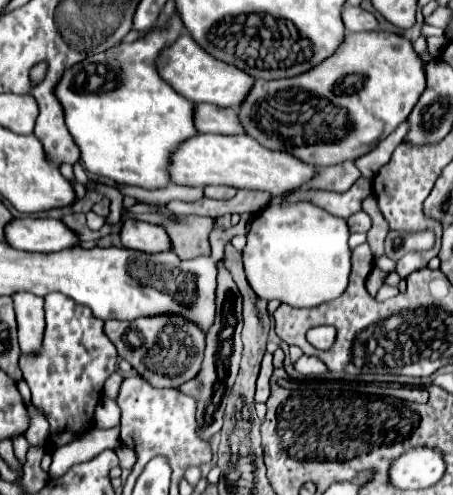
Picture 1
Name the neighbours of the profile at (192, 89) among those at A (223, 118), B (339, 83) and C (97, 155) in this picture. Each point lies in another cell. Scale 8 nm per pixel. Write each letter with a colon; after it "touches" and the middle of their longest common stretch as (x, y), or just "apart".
A: touches (217, 105)
B: touches (246, 95)
C: touches (166, 80)

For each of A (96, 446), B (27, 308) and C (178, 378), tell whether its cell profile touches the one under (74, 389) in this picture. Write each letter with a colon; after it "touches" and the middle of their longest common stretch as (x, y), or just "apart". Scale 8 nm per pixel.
A: touches (73, 440)
B: touches (43, 330)
C: touches (110, 340)

